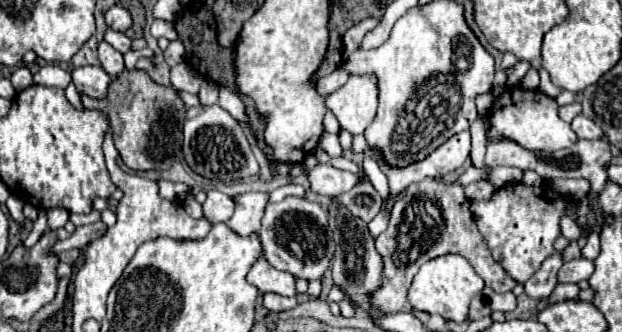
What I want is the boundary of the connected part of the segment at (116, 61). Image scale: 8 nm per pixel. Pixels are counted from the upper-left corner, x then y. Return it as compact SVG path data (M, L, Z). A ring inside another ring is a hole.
M101 42L99 44L99 60L101 60L101 66L105 72L109 72L113 78L117 78L123 70L125 70L125 64L123 64L123 54L117 52L111 44L107 42Z

